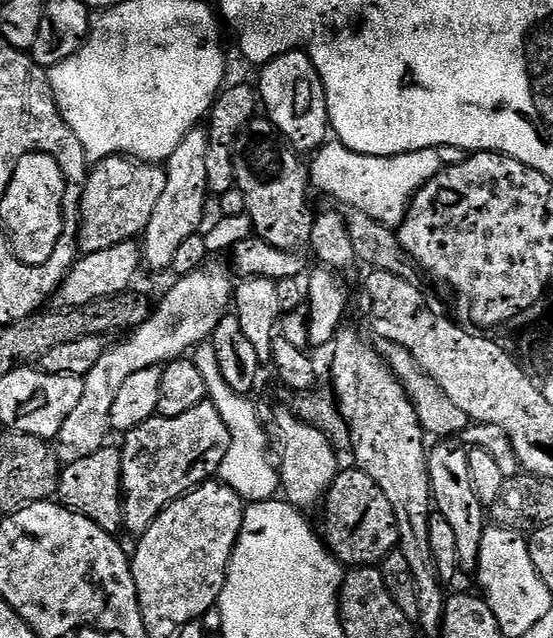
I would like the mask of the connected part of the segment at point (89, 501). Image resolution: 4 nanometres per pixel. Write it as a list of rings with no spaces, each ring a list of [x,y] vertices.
[[[103,447],[67,464],[58,480],[57,500],[73,513],[92,519],[105,533],[117,534],[122,523],[122,450]]]

